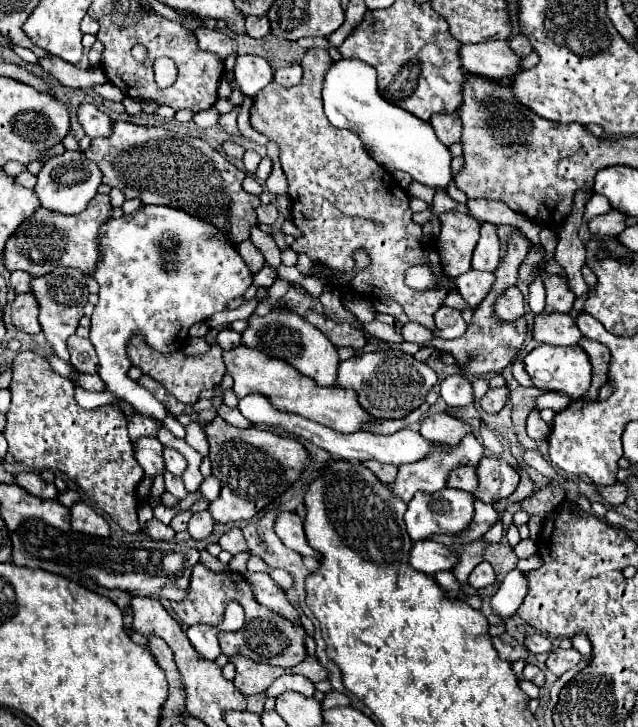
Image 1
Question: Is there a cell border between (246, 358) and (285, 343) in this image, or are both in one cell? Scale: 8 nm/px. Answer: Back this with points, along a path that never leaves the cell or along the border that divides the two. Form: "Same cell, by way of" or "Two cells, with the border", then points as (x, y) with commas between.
Two cells, with the border (242, 344), (246, 347), (257, 349), (270, 357), (283, 359), (291, 363), (292, 367), (295, 367), (302, 375), (311, 377), (316, 383), (321, 385)

